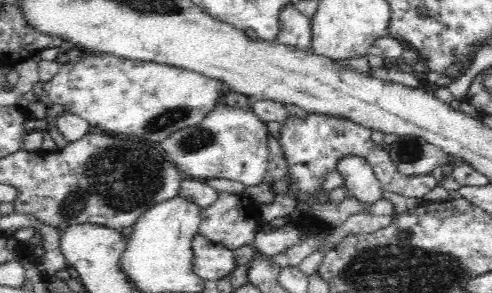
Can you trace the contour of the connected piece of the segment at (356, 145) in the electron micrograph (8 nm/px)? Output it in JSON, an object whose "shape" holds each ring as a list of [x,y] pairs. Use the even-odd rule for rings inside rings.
{"shape":[[[306,111],[303,116],[288,114],[281,122],[279,142],[283,145],[287,157],[291,188],[307,192],[318,202],[326,202],[328,196],[323,193],[321,184],[325,172],[334,170],[336,160],[341,155],[363,155],[373,164],[375,174],[381,176],[383,189],[395,195],[407,197],[413,201],[415,197],[423,198],[437,186],[437,178],[433,174],[405,175],[398,171],[395,163],[389,158],[388,151],[382,150],[371,138],[372,128],[365,126],[345,115],[331,115]]]}

